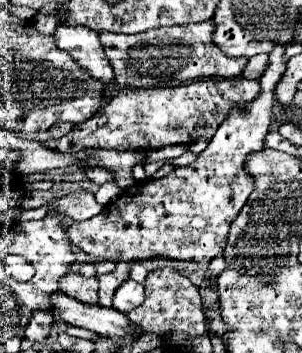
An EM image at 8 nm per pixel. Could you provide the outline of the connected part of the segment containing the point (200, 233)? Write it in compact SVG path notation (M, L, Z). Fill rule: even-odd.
M275 46L269 58L269 68L259 78L261 94L245 110L231 110L229 118L219 126L211 144L195 162L187 168L173 168L159 180L133 184L115 202L105 206L101 214L85 222L75 222L67 230L69 240L87 254L117 262L115 272L99 276L99 306L109 308L113 304L115 290L129 280L131 262L169 258L209 264L223 250L235 214L239 214L255 188L253 178L243 166L251 152L263 150L263 140L271 126L273 90L285 72L285 46Z

